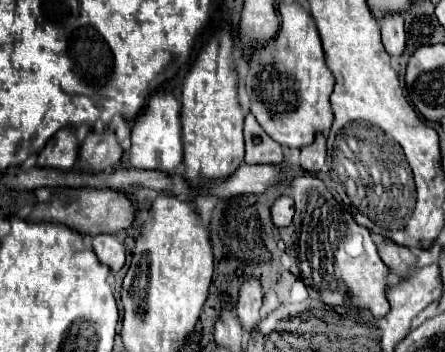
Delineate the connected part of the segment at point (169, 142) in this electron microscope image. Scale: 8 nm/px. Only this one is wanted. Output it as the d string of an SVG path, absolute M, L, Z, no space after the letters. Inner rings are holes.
M159 90L151 96L145 114L135 120L131 130L131 150L129 164L137 170L159 170L169 176L175 174L177 166L183 160L183 144L181 144L181 120L179 120L179 100L173 98L171 92Z

